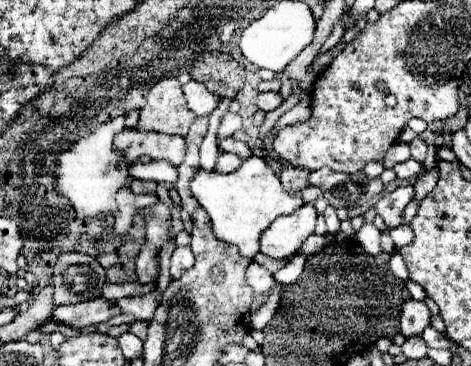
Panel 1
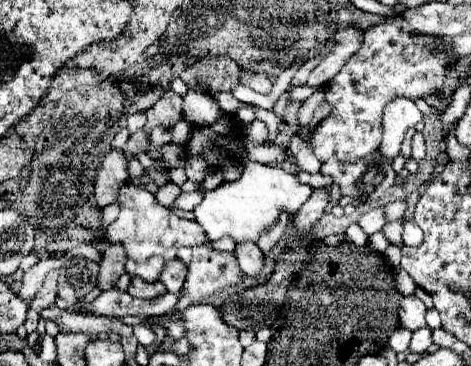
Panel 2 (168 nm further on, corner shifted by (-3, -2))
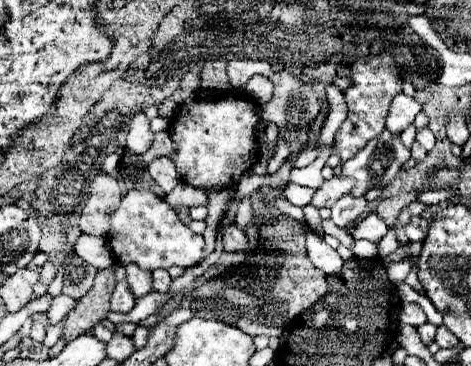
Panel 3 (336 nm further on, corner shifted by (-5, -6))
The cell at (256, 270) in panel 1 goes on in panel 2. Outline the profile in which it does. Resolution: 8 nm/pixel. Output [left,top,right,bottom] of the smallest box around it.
[234,244,264,276]

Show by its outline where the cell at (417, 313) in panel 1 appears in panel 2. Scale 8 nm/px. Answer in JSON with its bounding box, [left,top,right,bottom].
[398,296,426,330]

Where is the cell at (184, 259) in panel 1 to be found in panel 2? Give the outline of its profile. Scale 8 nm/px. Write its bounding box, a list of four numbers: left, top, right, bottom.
[160,258,188,292]

